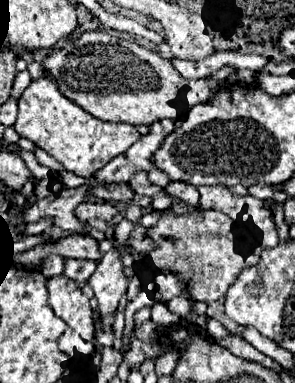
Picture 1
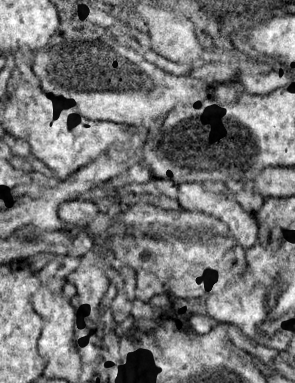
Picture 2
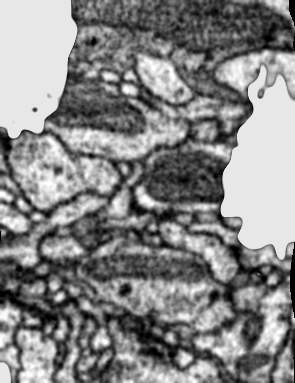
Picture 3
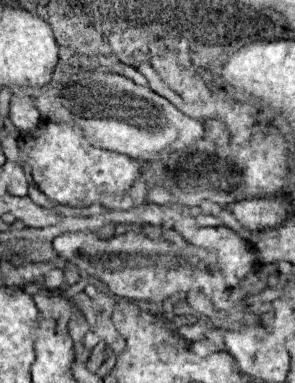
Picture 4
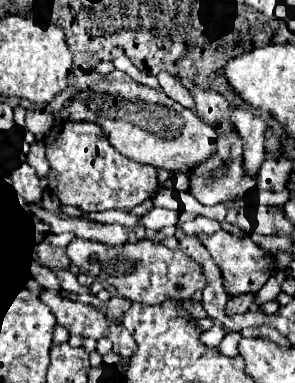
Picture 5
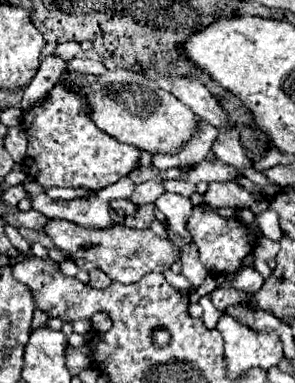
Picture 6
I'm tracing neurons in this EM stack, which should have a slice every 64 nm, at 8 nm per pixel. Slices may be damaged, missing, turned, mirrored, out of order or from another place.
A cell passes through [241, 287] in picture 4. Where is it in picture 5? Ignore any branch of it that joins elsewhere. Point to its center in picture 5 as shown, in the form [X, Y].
[237, 305]

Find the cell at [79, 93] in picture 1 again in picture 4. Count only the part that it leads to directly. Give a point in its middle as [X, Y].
[117, 115]

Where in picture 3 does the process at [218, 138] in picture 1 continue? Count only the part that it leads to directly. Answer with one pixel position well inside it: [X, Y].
[200, 177]

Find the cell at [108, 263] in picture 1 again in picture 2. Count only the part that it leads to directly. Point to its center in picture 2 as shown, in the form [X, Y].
[93, 286]

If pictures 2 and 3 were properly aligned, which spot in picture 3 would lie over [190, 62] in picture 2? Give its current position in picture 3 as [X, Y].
[173, 96]

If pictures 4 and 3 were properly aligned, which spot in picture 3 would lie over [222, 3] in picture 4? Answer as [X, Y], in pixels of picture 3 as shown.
[207, 9]

